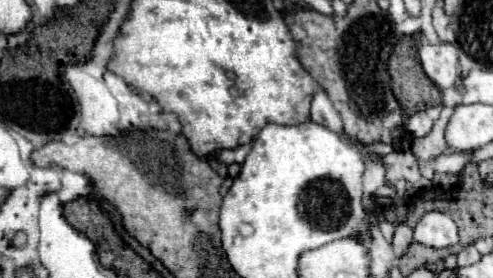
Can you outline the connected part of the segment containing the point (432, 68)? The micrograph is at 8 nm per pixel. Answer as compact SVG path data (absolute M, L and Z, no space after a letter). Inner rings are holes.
M428 42L418 44L418 60L424 74L438 86L440 92L456 86L460 78L458 48L454 44L432 46Z

